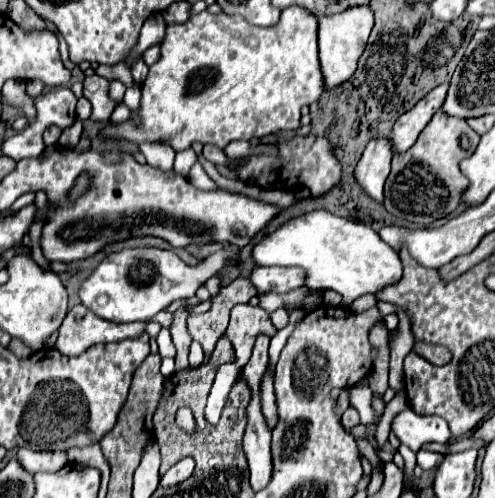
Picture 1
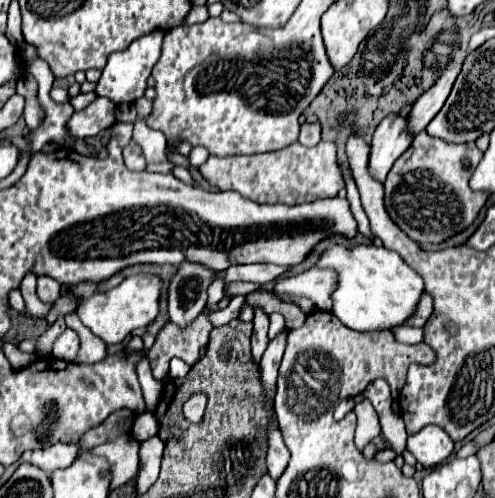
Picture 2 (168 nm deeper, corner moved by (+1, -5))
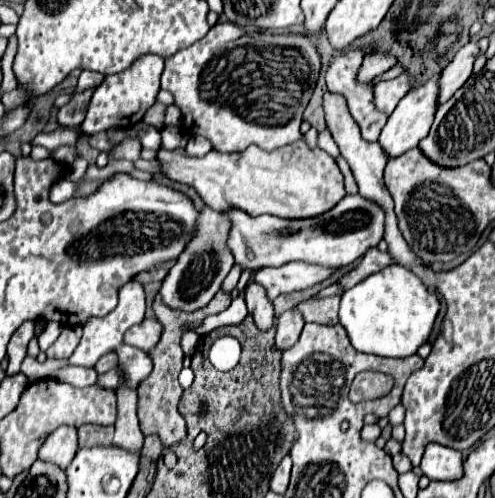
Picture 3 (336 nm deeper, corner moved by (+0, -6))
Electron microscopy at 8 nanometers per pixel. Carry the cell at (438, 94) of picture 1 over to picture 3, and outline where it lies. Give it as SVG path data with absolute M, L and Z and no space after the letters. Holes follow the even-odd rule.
M470 40L466 46L462 46L460 52L452 58L452 62L440 72L438 76L438 106L442 106L446 100L452 98L452 94L468 80L472 74L472 64L478 54L478 46L474 40Z

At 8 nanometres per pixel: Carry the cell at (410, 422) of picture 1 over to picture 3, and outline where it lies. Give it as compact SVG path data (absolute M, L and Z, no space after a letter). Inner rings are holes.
M430 442L424 450L420 468L430 480L456 480L462 474L462 452Z

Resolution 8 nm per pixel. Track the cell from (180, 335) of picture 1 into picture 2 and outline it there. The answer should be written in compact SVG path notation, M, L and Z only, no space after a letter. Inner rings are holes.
M183 261L169 283L167 289L167 305L169 317L175 325L189 325L207 305L207 289L213 283L213 271Z

